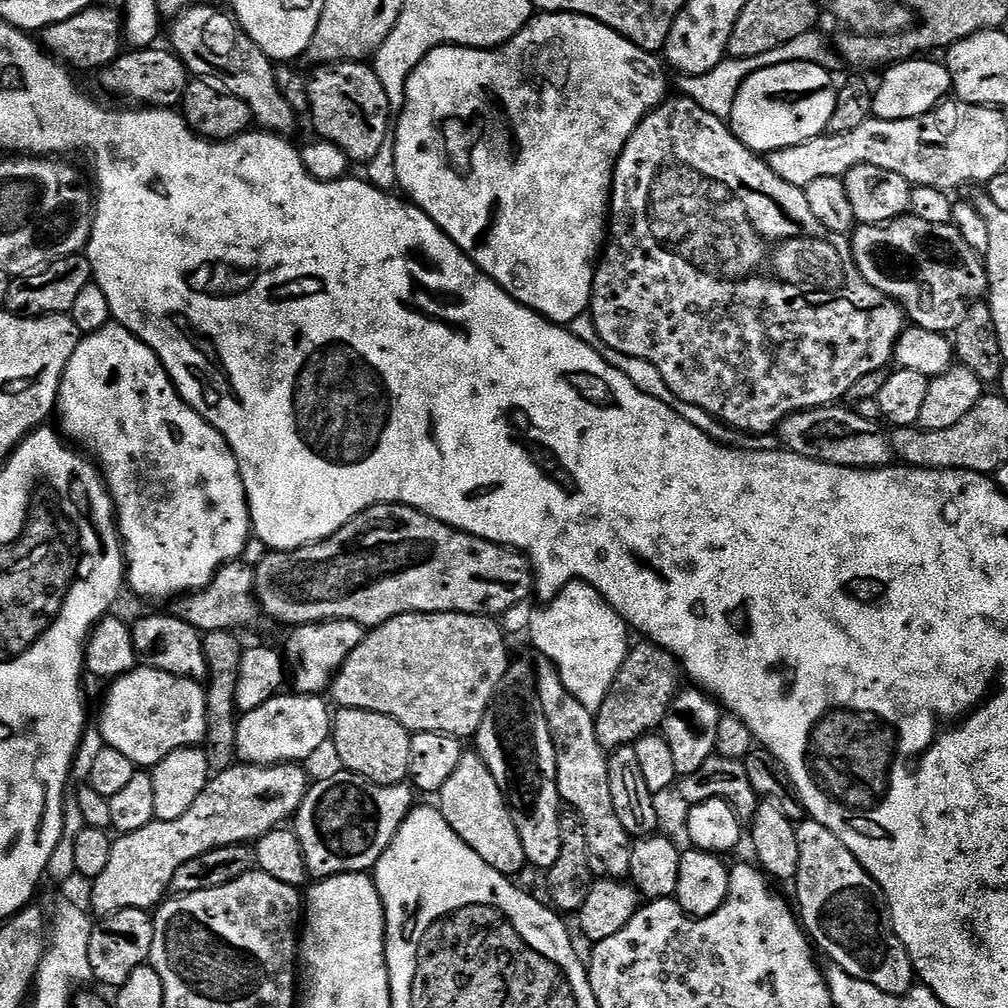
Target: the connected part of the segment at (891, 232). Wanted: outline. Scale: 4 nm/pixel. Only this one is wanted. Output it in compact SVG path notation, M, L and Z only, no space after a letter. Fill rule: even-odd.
M905 214L899 220L893 220L887 226L864 226L853 231L850 236L852 255L860 267L862 278L870 282L889 301L897 300L899 307L906 313L915 327L931 332L955 333L958 322L966 318L970 306L981 303L988 294L988 267L981 253L966 246L966 238L955 224L933 226L931 222L922 222L922 218Z

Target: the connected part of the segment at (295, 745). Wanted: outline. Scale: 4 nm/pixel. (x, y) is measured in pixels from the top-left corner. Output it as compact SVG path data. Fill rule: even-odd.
M278 694L258 710L243 713L236 721L236 753L246 764L287 764L305 762L323 744L329 743L332 734L333 713L316 694Z

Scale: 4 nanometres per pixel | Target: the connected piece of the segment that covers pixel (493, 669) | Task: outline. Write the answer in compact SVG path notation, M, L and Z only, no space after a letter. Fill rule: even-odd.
M410 612L402 614L401 616L389 616L387 620L382 624L377 624L365 635L362 646L358 647L348 656L348 660L343 666L341 666L339 672L336 673L331 685L330 685L330 696L333 696L337 700L337 705L340 708L357 708L358 710L370 710L374 714L386 714L390 718L394 718L402 726L406 726L408 731L415 734L416 733L416 724L424 724L424 732L441 732L442 734L450 734L451 736L459 736L461 738L472 738L475 737L476 732L482 726L482 718L487 714L488 707L492 704L493 700L496 698L498 689L501 687L502 681L504 679L504 673L506 671L505 661L500 661L500 652L496 649L496 640L500 640L504 636L502 629L496 625L497 621L491 616L471 616L465 612ZM424 640L440 640L440 648L432 648L432 644L428 644L428 648L424 648Z

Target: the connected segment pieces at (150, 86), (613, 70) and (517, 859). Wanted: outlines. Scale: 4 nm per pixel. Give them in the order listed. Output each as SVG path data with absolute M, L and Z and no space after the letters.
M160 47L137 48L129 51L129 56L121 54L99 73L101 86L116 96L129 96L129 101L140 106L175 109L184 99L190 73L175 52Z
M565 12L537 15L514 39L498 48L459 48L457 44L444 44L441 48L430 50L406 82L406 102L404 109L398 113L397 120L400 121L394 124L399 191L421 208L444 231L444 235L449 236L475 262L479 271L505 288L519 304L524 304L554 324L571 325L572 321L589 311L592 302L596 265L601 259L606 233L610 228L610 197L616 163L620 161L620 155L624 153L634 130L638 130L648 113L666 99L665 65L656 59L653 53L634 46L634 42L610 30L602 22Z
M465 754L460 759L446 786L440 788L438 799L440 813L446 822L450 822L454 834L458 834L458 838L462 838L462 842L482 858L482 862L509 878L516 878L526 868L526 850L522 850L522 838L518 838L512 810L504 798L504 791L498 782L494 782L494 774L490 774L479 754Z

